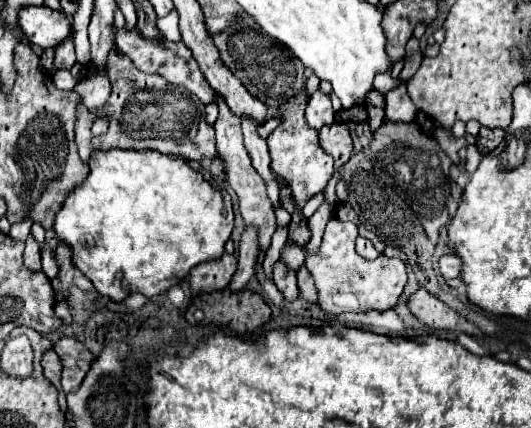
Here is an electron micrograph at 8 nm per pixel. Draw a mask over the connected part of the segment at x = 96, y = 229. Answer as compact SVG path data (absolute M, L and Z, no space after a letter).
M113 148L113 150L107 150L107 152L93 152L93 156L89 160L89 168L91 168L91 172L85 178L85 182L67 196L63 208L57 212L53 228L59 236L59 240L67 242L73 248L73 264L93 282L93 286L97 288L99 294L111 298L113 302L123 302L131 294L143 294L147 298L153 298L153 296L165 294L169 288L173 288L177 284L181 284L185 280L185 276L189 274L189 270L195 268L197 264L217 260L217 258L223 256L225 244L227 244L227 240L231 236L231 230L233 230L231 196L227 194L225 188L211 186L211 182L207 182L207 178L199 170L193 170L187 160L183 160L179 156L167 156L167 154L161 154L161 152L155 152L155 150L135 152L135 150Z

